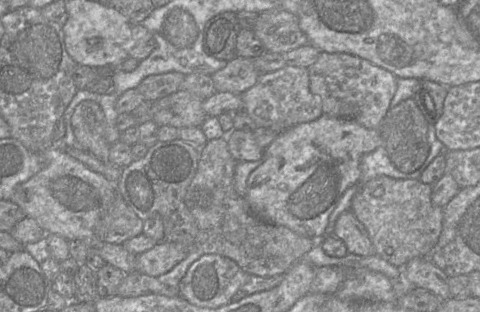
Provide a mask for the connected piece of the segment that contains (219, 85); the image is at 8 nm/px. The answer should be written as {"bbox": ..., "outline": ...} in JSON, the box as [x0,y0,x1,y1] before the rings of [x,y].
{"bbox":[211,56,259,95],"outline":[[[239,56],[211,75],[216,92],[230,92],[238,95],[254,86],[259,76],[254,60]]]}

